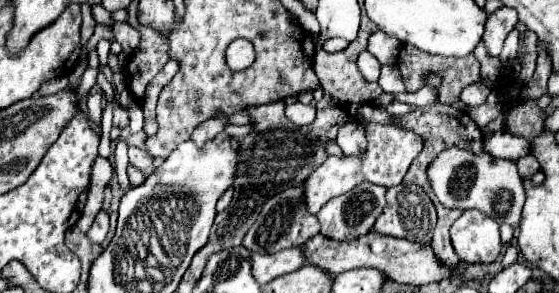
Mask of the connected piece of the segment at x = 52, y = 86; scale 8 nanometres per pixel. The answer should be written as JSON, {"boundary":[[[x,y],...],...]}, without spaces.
{"boundary":[[[62,77],[62,79],[52,79],[52,81],[44,81],[42,87],[38,89],[38,95],[40,97],[46,97],[46,95],[54,95],[58,93],[60,89],[68,87],[68,77]]]}

